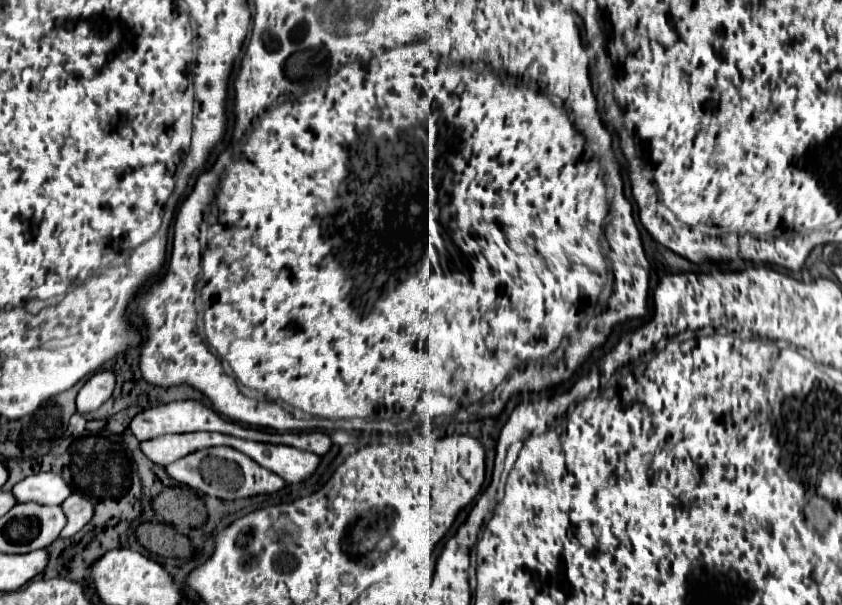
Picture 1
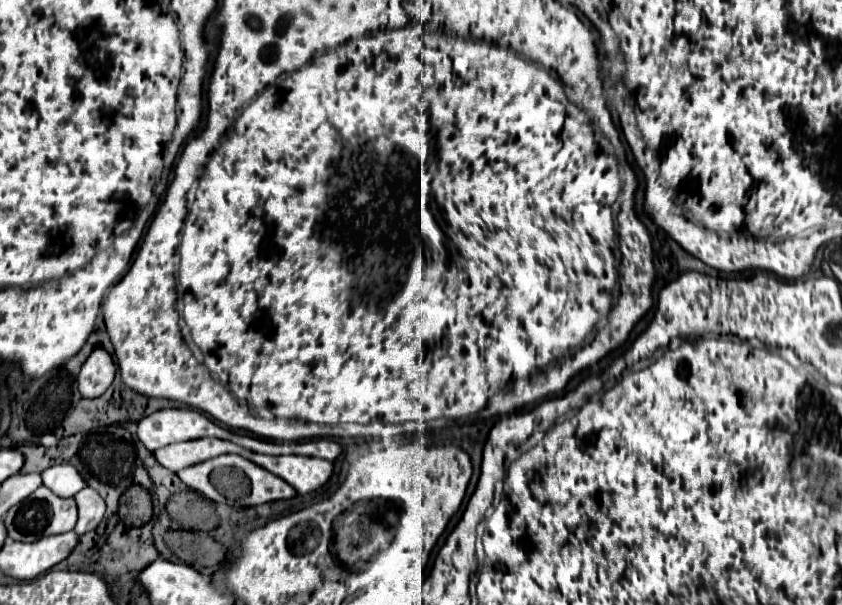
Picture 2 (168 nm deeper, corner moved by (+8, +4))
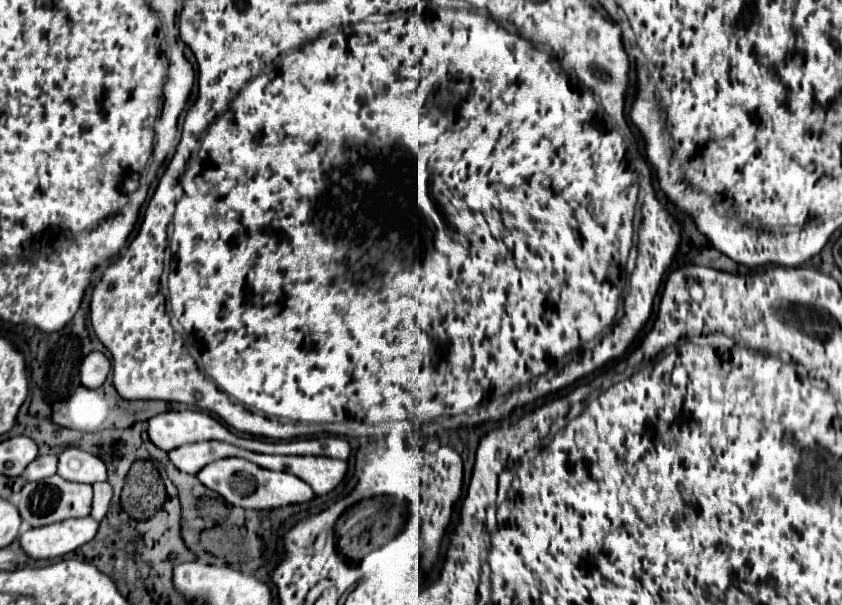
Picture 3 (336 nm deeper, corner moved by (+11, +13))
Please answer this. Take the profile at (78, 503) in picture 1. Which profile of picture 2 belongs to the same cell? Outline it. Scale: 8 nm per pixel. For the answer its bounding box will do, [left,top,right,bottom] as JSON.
[75,488,105,534]

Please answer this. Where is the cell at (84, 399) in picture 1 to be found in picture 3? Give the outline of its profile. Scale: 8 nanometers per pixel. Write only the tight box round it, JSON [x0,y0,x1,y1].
[80,351,110,389]

